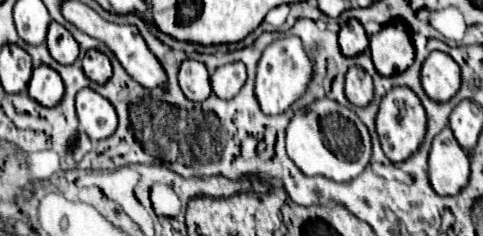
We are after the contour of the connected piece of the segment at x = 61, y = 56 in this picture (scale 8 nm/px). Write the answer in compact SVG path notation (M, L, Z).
M52 21L50 29L48 29L48 51L58 63L70 65L78 59L80 45L76 43L76 39L62 25Z

